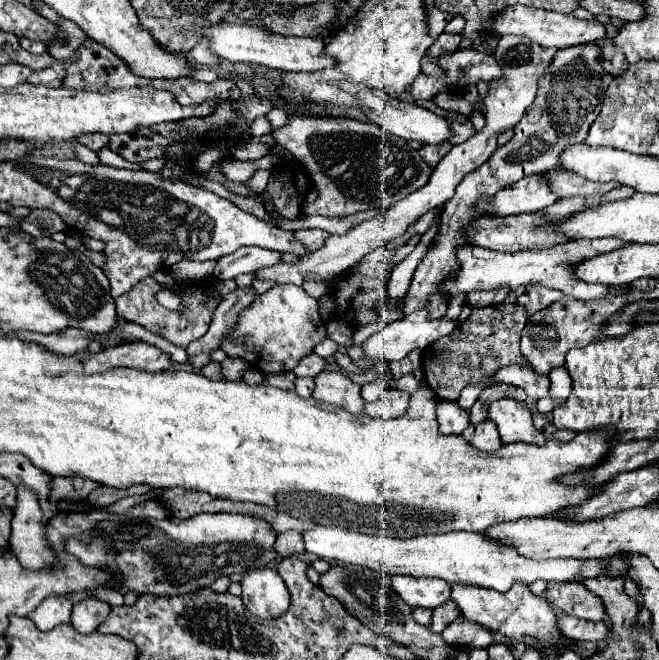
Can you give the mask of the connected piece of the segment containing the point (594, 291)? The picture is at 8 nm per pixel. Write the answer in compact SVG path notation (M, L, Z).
M594 238L594 240L572 240L566 244L560 244L556 248L544 248L544 250L528 250L528 252L516 252L516 254L504 254L480 246L464 246L458 248L458 260L462 264L460 272L454 280L448 280L446 290L456 296L458 292L472 292L472 290L494 290L494 288L510 288L516 290L518 286L546 286L564 292L566 296L578 298L578 300L594 300L604 298L610 290L606 284L588 284L574 276L574 266L600 254L608 254L614 250L620 250L628 246L630 242L624 242L620 238Z

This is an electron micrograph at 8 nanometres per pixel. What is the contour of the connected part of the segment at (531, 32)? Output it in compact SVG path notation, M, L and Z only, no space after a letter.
M510 6L502 12L502 16L496 16L492 20L492 32L498 36L506 34L516 34L516 36L528 36L530 40L538 42L540 46L548 48L568 48L568 46L578 46L578 44L588 44L602 40L606 36L604 24L596 20L578 20L572 14L562 14L562 12L546 12L538 8L528 8L528 6Z

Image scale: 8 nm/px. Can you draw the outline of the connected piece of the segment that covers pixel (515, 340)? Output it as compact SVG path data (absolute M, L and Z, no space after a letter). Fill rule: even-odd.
M506 299L496 305L474 308L468 320L456 326L452 336L442 336L434 344L430 344L422 354L422 370L426 384L434 390L434 394L442 400L456 402L462 388L472 382L488 382L488 376L502 366L510 364L526 364L520 356L520 332L524 330L526 318L534 312L528 306L506 304ZM456 360L456 362L454 362Z

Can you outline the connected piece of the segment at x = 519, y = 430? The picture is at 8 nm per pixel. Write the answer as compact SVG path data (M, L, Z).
M500 398L490 402L488 420L498 426L502 442L526 438L530 444L544 444L544 434L532 426L532 414L524 402L514 398Z

